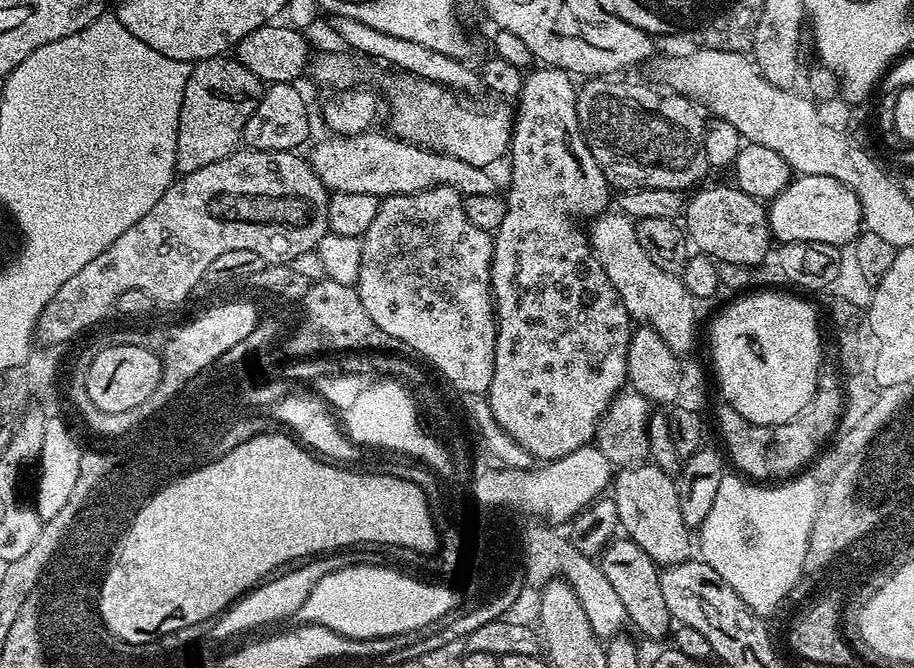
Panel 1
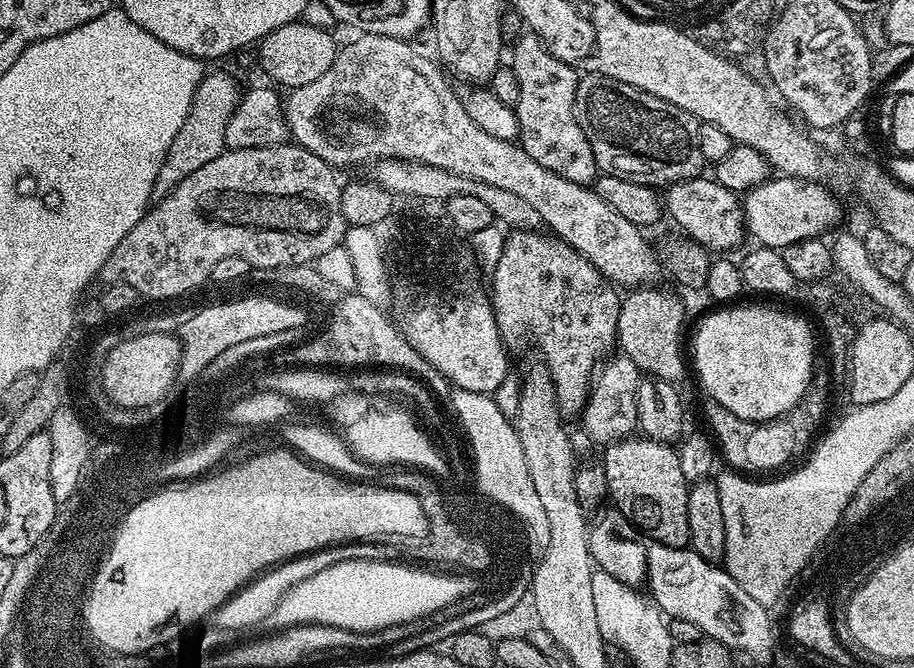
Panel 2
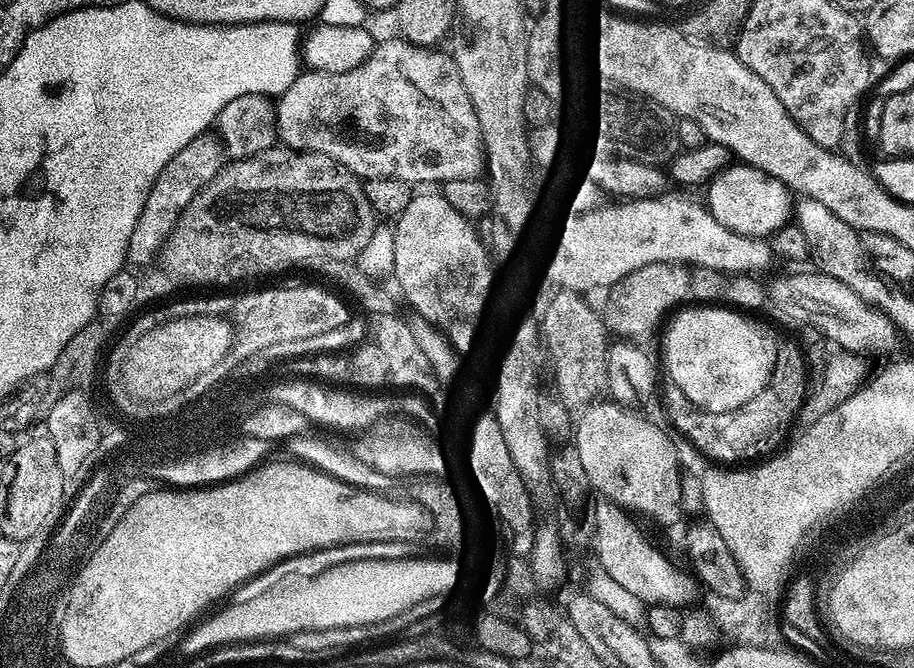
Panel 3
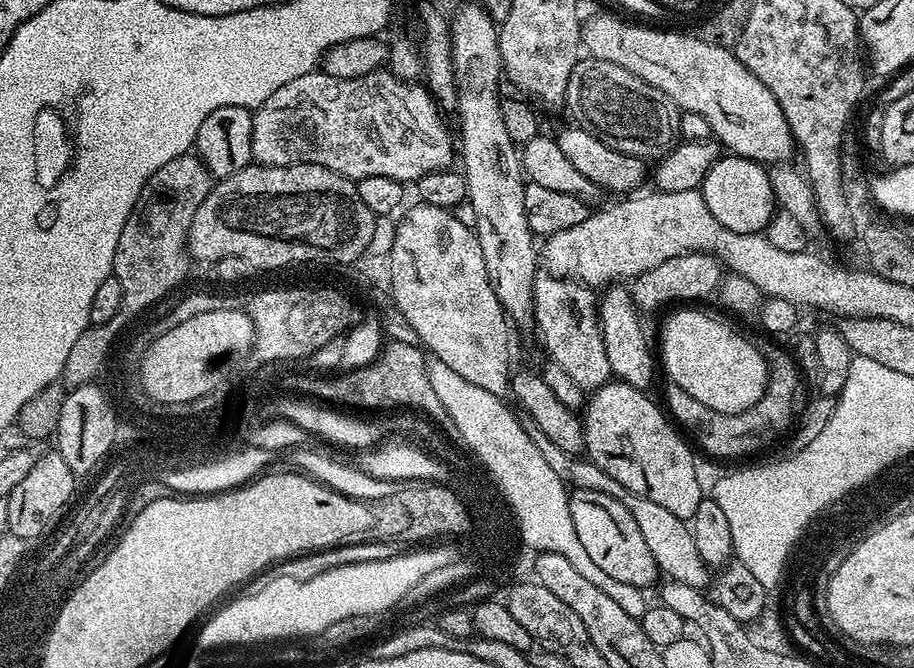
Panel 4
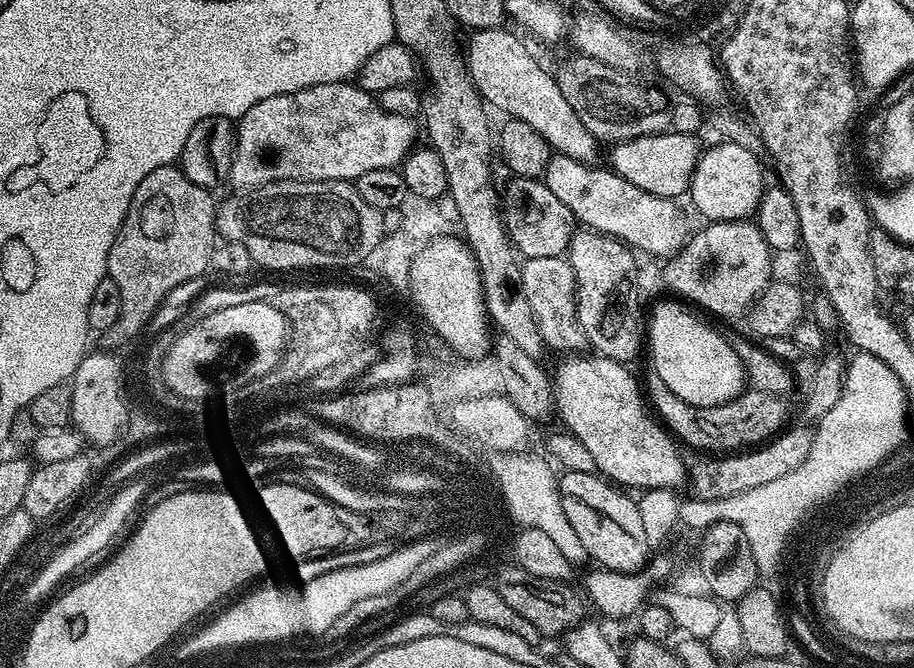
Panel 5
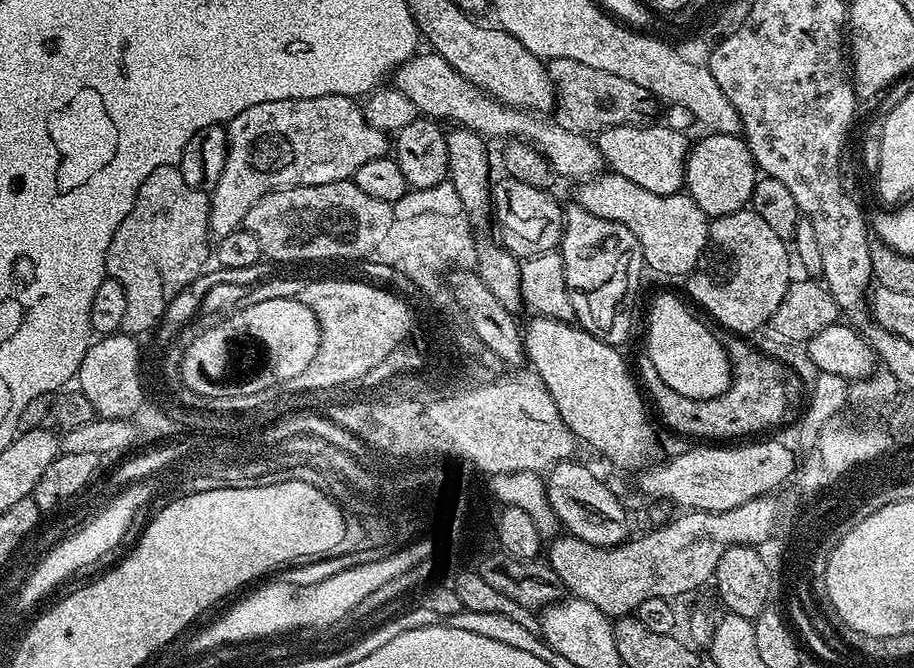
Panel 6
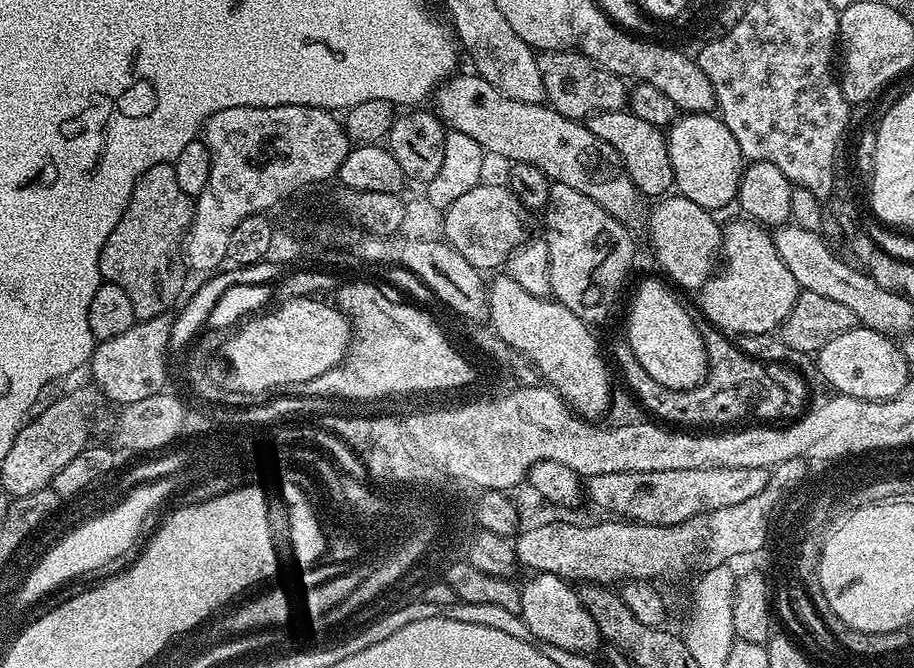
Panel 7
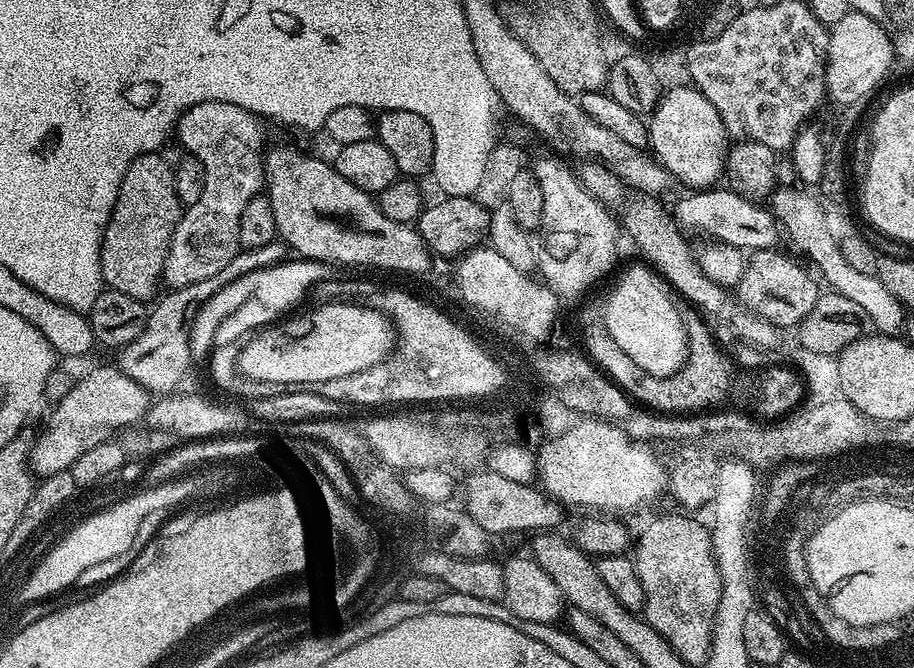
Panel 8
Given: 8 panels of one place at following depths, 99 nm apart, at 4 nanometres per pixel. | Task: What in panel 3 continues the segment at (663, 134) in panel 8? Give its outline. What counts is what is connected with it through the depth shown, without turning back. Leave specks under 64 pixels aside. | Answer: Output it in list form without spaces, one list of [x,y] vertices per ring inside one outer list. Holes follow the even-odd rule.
[[[743,162],[737,166],[736,170],[732,168],[718,177],[713,177],[707,185],[708,211],[714,214],[714,218],[718,218],[718,222],[722,222],[722,226],[743,236],[775,236],[793,219],[793,193],[782,182],[778,182],[778,178],[766,174],[761,168],[752,168]]]

